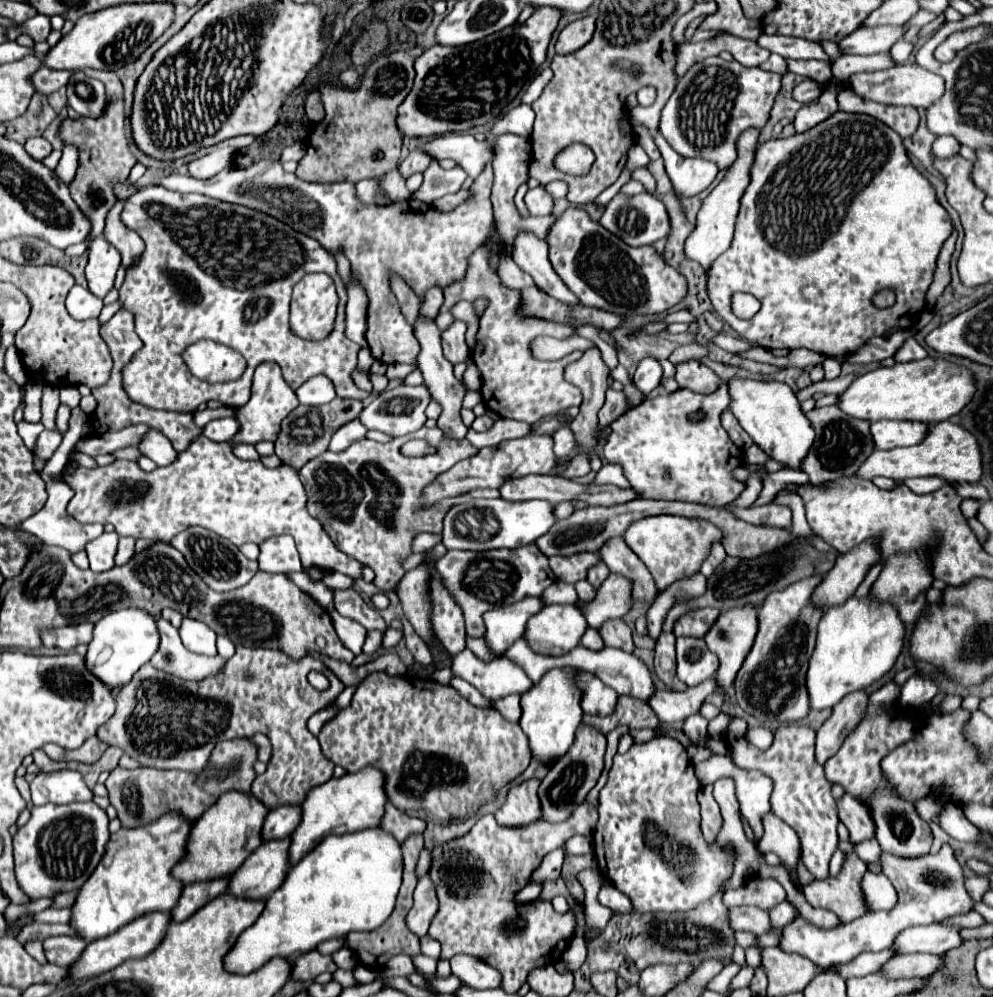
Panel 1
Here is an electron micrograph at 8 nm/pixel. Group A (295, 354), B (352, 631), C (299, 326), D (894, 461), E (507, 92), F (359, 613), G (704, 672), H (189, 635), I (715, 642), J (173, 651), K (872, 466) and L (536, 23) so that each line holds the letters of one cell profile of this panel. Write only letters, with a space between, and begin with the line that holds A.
A
B
C
D K
E L
F
G
H
I
J

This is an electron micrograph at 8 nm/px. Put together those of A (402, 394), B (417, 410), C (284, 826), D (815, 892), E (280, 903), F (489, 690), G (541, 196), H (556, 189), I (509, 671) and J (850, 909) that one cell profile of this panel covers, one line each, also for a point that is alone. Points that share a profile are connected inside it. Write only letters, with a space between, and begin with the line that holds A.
A B
C
D J
E
F I
G
H

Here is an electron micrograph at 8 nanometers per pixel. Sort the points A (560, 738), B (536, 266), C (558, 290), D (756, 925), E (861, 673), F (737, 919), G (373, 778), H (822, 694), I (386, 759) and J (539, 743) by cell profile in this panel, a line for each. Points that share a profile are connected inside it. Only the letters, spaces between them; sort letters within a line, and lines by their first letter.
A J
B C
D F
E H
G
I

